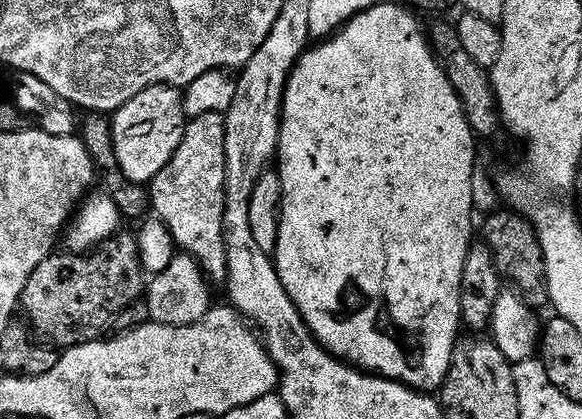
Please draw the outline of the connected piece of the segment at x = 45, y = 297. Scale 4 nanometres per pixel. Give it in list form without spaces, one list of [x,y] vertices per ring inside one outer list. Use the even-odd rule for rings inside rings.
[[[118,230],[92,251],[59,251],[43,257],[43,261],[31,269],[31,277],[27,277],[27,285],[23,285],[19,307],[22,312],[25,310],[24,318],[38,336],[64,349],[102,338],[104,331],[101,330],[120,311],[142,298],[147,275],[141,267],[138,236],[133,231]]]

